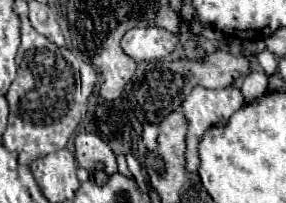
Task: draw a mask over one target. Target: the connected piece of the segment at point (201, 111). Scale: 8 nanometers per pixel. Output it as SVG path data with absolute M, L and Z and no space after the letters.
M194 87L192 93L184 99L182 111L188 119L188 135L186 135L186 169L196 171L200 165L198 143L206 129L214 125L226 125L234 111L244 105L242 93L236 87L226 87L220 91L210 91L204 87Z

